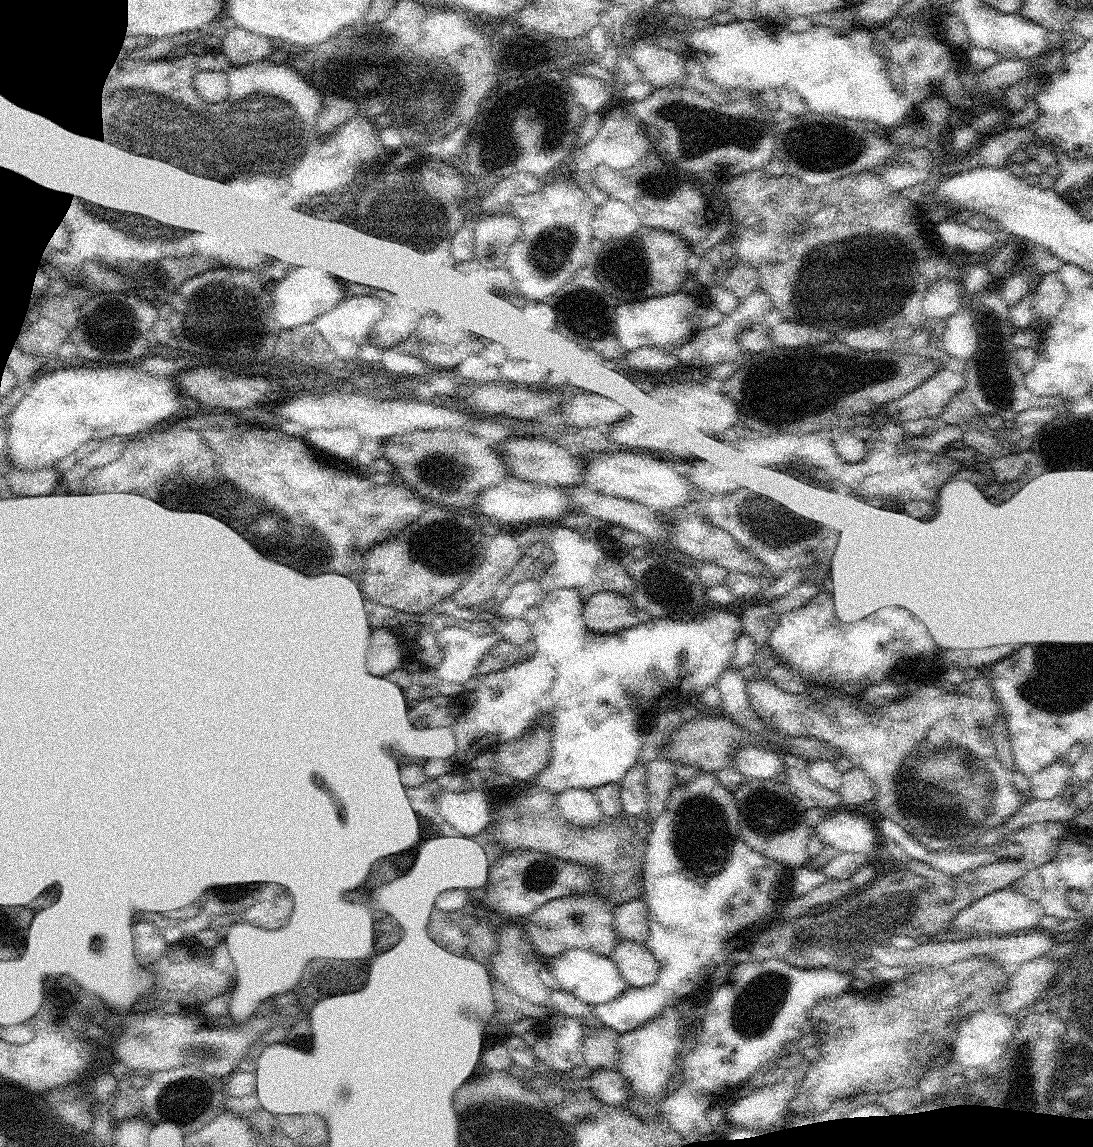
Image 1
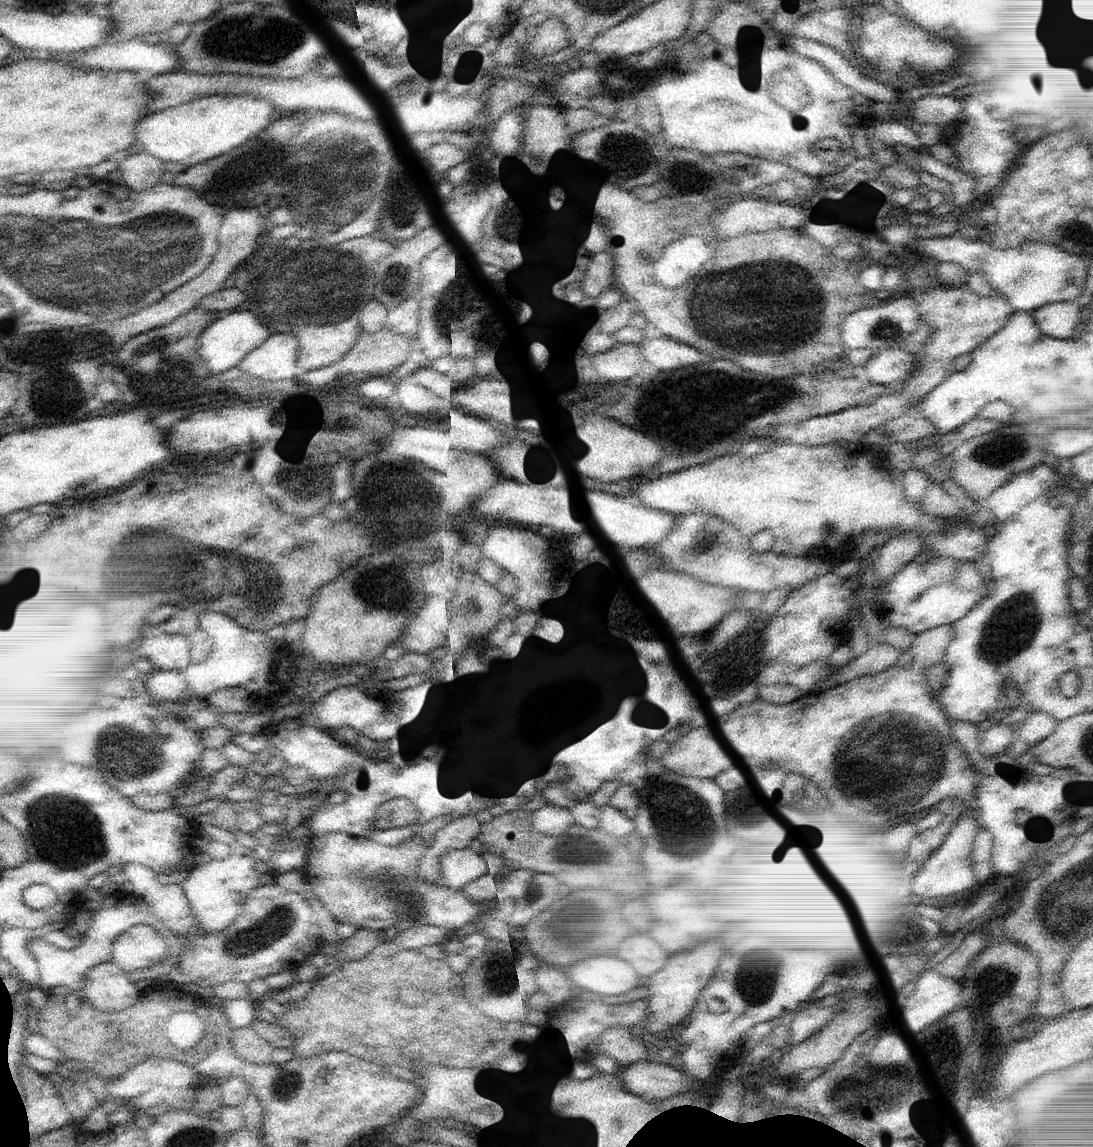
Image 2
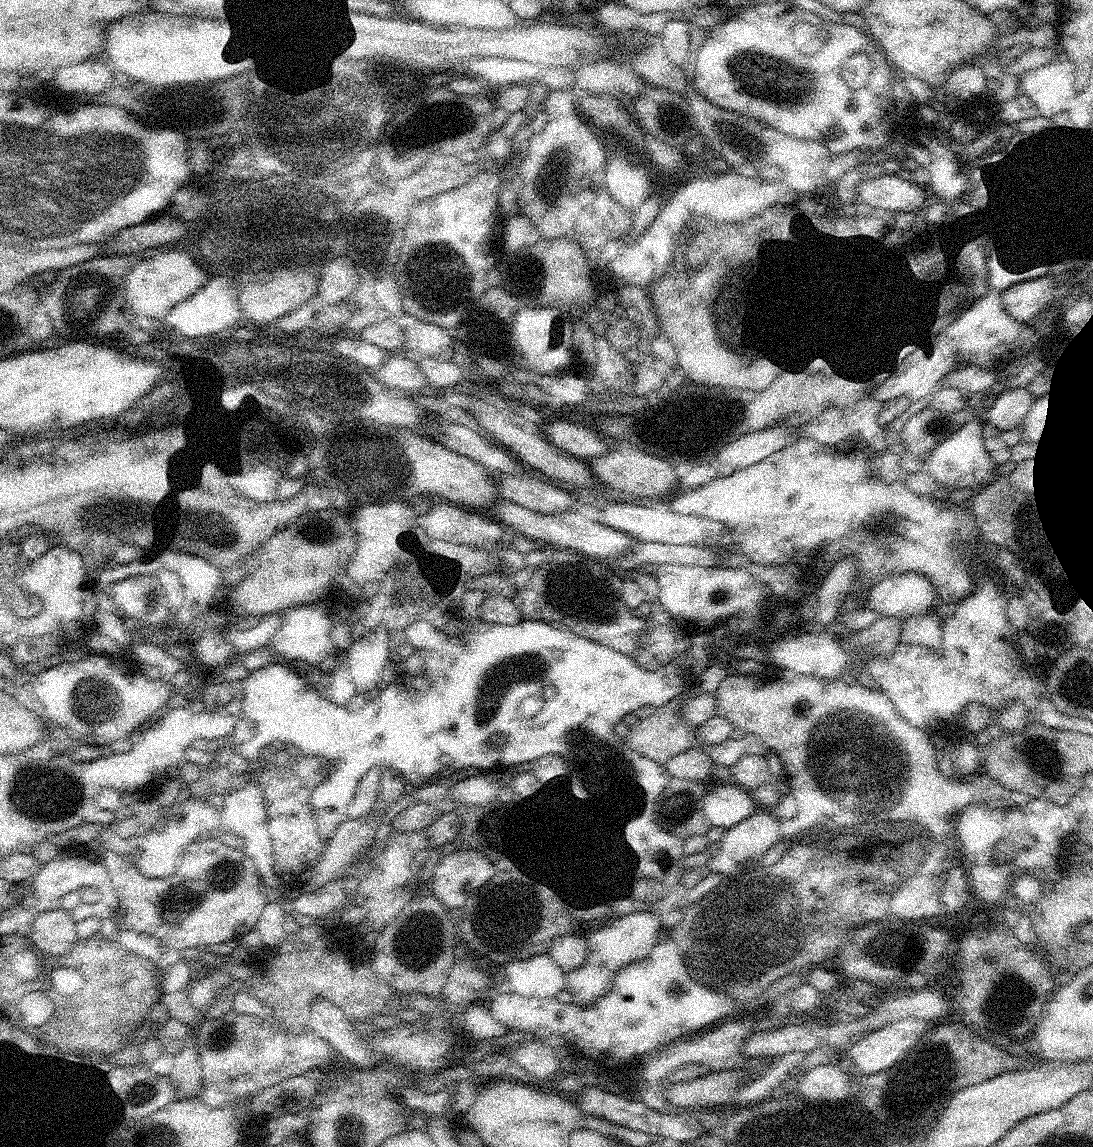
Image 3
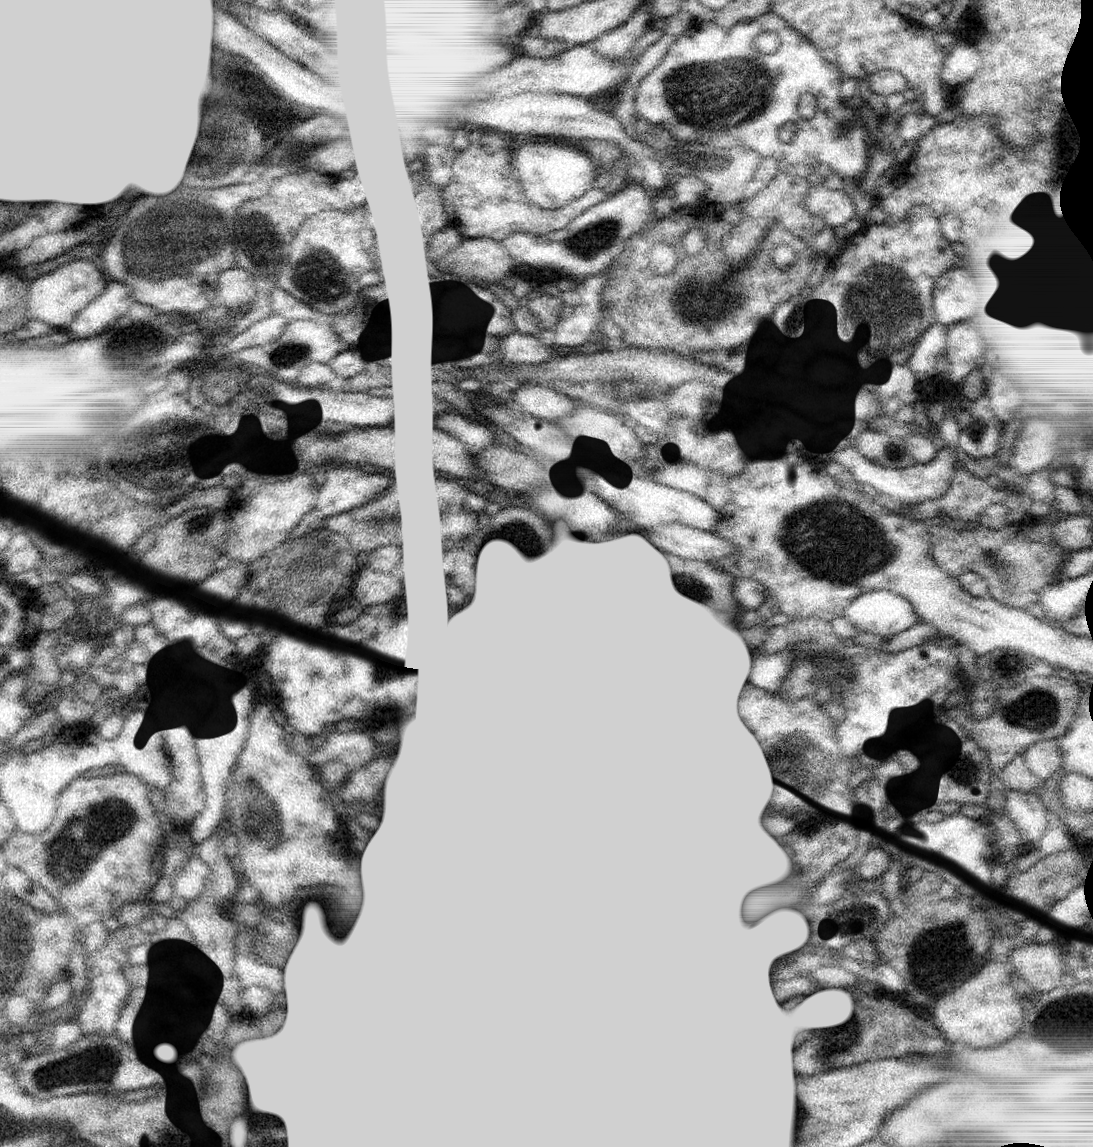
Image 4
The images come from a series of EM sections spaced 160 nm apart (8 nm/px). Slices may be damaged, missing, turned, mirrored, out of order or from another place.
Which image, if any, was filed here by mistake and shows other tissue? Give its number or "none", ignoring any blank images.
none

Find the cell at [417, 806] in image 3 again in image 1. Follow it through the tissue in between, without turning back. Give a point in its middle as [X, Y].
[468, 812]

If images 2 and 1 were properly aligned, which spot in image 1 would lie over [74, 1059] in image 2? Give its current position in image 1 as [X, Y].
[93, 1005]

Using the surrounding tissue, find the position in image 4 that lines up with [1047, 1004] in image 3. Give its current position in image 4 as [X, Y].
[959, 981]

